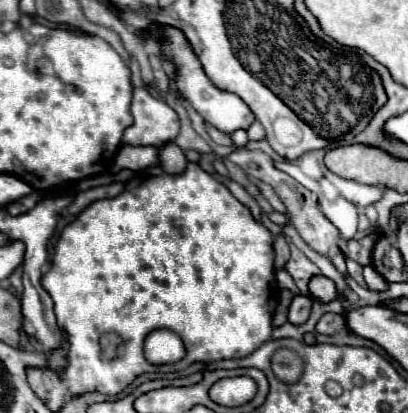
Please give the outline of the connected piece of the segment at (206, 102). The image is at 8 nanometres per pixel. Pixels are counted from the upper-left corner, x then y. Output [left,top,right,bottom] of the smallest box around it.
[141,22,255,134]

